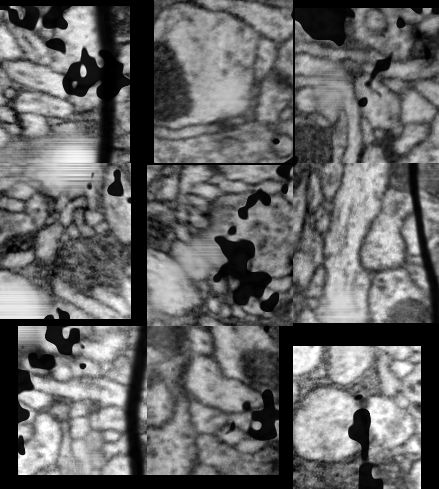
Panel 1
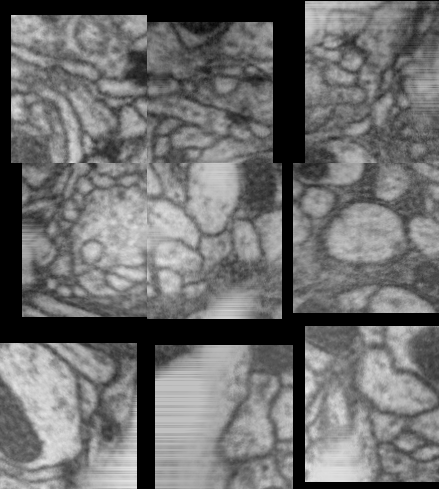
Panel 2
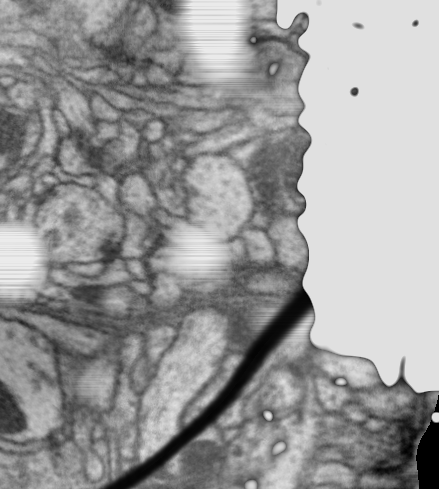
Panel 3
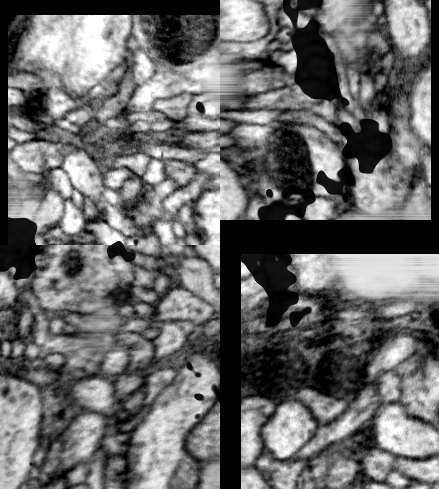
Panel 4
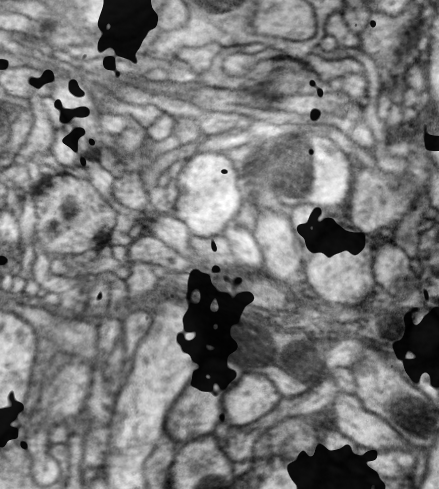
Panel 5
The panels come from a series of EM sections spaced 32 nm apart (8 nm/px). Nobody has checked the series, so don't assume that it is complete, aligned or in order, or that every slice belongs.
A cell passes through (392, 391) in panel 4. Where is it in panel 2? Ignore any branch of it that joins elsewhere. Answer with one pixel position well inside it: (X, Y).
(371, 333)

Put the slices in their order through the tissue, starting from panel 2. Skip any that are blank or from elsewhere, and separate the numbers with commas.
2, 1, 3, 5, 4

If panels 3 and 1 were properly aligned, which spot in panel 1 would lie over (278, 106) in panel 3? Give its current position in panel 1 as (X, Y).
(146, 414)

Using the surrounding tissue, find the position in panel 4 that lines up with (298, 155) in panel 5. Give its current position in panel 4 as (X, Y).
(295, 152)

